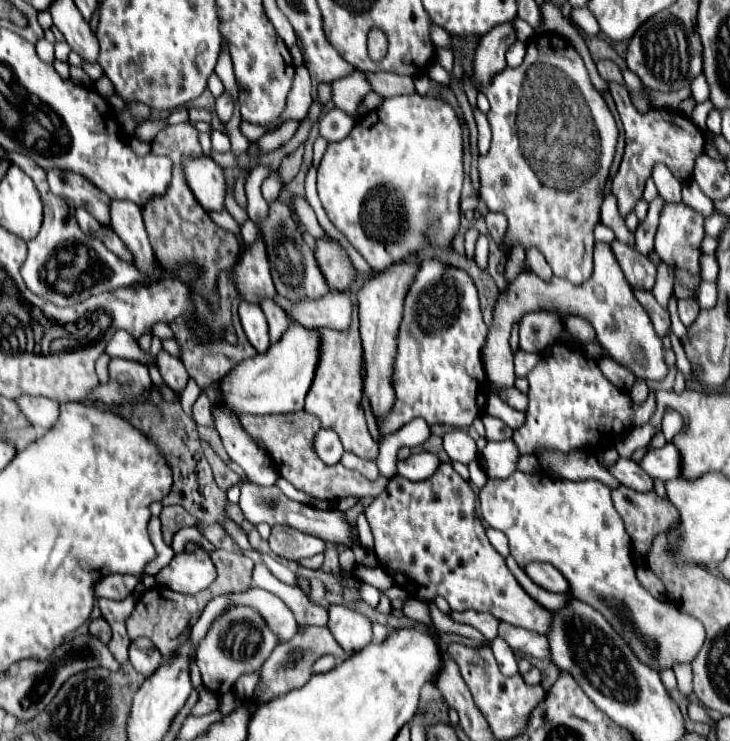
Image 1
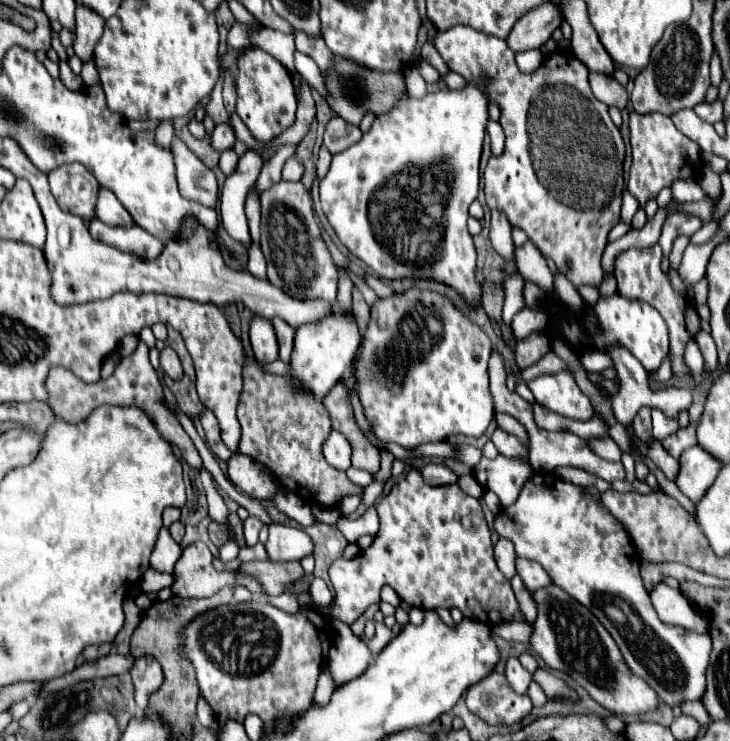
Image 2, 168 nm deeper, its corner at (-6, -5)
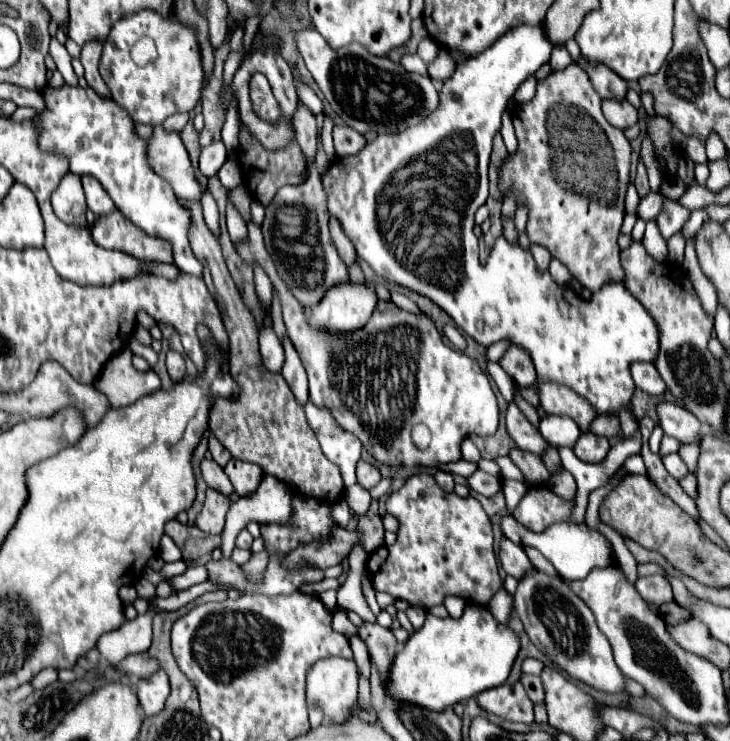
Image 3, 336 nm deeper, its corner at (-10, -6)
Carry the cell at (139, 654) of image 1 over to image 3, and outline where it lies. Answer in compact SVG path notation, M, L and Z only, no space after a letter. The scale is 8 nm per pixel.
M159 670L155 676L147 680L137 682L137 694L141 708L147 716L155 716L163 706L169 696L169 680L163 670Z

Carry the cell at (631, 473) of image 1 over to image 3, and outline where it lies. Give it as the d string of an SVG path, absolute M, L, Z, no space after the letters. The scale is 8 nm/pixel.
M511 402L507 408L505 424L507 424L507 434L513 438L517 448L529 450L535 454L543 454L543 450L549 446L547 440L543 440L543 436L539 434L539 430L535 430L527 422L527 418L523 416L523 412L517 408L515 402Z

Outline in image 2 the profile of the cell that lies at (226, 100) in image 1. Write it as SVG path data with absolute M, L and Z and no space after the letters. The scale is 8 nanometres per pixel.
M229 121L215 125L215 131L211 133L211 141L213 141L213 147L215 147L217 151L225 151L225 149L233 147L233 145L235 145L233 125L231 125Z

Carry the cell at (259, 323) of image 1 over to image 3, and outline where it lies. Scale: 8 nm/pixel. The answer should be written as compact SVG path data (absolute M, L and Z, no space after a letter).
M263 328L261 330L261 334L259 334L259 348L261 348L261 356L263 356L265 368L269 372L281 372L285 356L283 356L281 340L273 332L273 328Z

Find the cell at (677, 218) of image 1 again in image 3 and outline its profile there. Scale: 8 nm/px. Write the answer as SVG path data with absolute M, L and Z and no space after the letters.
M665 198L663 208L661 208L659 216L655 218L655 222L657 222L657 228L659 228L661 236L665 240L669 240L675 232L679 232L683 228L687 218L689 218L689 210L687 208L683 208L677 200Z

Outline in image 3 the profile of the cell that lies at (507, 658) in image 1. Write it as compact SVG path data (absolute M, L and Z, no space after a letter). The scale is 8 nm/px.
M523 674L521 684L523 684L523 688L525 688L525 692L527 692L527 696L531 698L533 704L539 704L539 702L545 700L545 690L543 690L543 684L541 684L539 676Z

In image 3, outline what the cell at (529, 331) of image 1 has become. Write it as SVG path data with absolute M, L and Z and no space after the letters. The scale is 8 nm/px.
M507 348L503 358L499 360L503 370L517 382L519 388L529 388L537 384L535 368L531 368L531 360L527 360L525 352L519 352L519 348Z

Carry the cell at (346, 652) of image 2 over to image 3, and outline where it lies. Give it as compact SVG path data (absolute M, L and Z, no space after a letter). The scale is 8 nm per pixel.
M343 658L317 660L307 672L307 684L305 684L307 708L321 708L323 714L331 718L335 724L347 722L357 706L357 682L359 682L359 672L353 660L343 660Z

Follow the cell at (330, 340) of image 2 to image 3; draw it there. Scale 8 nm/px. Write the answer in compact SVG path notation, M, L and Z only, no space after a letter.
M343 282L329 288L323 300L311 308L311 324L325 330L361 328L377 306L373 284Z

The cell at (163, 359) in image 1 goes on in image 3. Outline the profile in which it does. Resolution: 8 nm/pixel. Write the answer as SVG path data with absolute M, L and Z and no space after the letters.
M173 350L167 352L167 372L173 382L179 382L185 376L185 360L179 352Z

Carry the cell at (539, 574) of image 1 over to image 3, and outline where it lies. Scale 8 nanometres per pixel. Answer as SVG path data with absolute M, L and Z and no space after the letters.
M505 536L499 542L499 562L501 562L501 568L509 576L513 576L517 580L523 574L527 574L529 568L533 568L531 562L529 562L529 558L527 558L527 554L525 554L525 550L519 548L517 544L513 544L511 540L507 540Z

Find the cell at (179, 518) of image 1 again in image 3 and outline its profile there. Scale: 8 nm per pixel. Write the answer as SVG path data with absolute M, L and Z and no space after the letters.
M171 520L165 524L165 534L173 538L173 542L179 546L183 560L197 560L205 554L211 554L217 546L217 538L201 532L195 526L183 526L177 520Z

